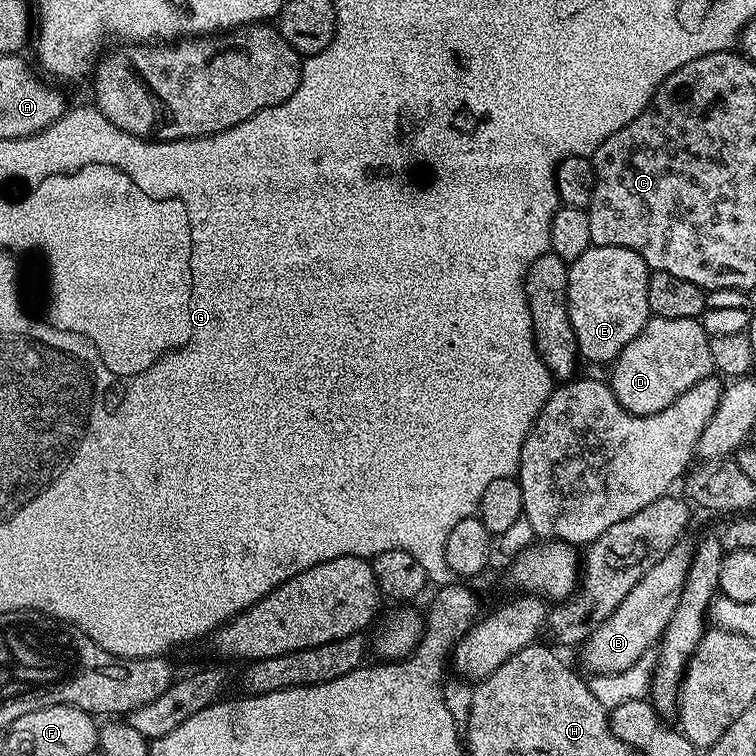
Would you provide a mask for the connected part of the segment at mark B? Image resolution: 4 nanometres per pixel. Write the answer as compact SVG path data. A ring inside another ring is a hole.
M684 546L671 548L662 558L662 562L654 562L646 574L626 594L626 598L603 622L592 629L587 640L582 645L585 652L584 660L593 668L596 674L623 674L623 672L638 661L663 636L670 618L674 618L674 610L680 601L684 584L688 581L688 565L690 552Z

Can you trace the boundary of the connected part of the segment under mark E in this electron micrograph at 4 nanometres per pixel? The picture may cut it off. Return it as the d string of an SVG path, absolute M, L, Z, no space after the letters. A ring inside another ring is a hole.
M593 246L568 266L568 309L581 357L607 365L638 338L650 319L648 278L650 269L634 250L622 246Z

